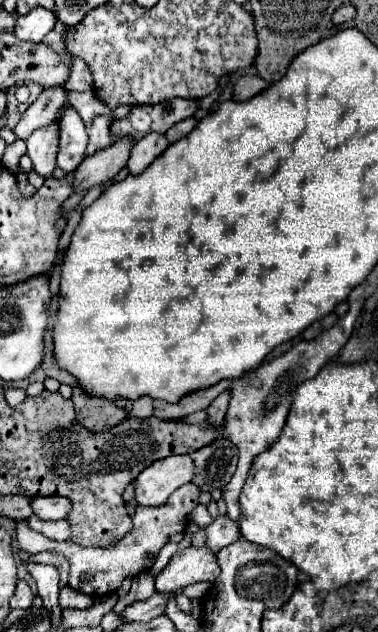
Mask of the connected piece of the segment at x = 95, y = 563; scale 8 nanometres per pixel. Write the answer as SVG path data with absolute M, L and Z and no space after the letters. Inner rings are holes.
M185 484L185 486L177 488L163 506L155 506L155 508L137 506L135 516L133 516L133 530L123 540L113 544L111 548L97 548L97 546L85 548L75 542L55 542L55 540L45 538L43 534L31 530L25 520L17 522L17 540L19 540L21 550L25 550L25 552L53 550L57 554L63 554L71 564L69 586L91 598L103 598L103 596L113 594L125 578L129 578L129 576L133 578L141 572L147 572L153 566L155 558L159 556L159 550L169 542L169 538L177 532L185 532L185 528L189 524L187 516L197 506L199 494L201 494L201 490L195 488L195 484Z

